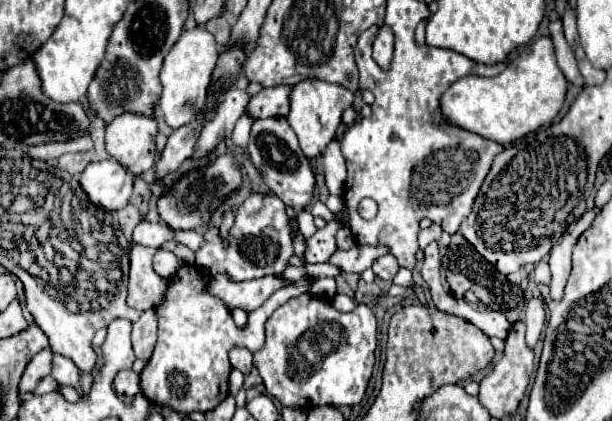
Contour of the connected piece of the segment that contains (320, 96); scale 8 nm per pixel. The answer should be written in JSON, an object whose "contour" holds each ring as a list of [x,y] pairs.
{"contour":[[[302,80],[290,90],[290,112],[286,116],[288,124],[298,136],[300,148],[308,160],[320,156],[324,148],[332,142],[336,128],[340,126],[340,118],[344,108],[348,108],[354,100],[354,94],[340,84],[328,84],[326,80]]]}

